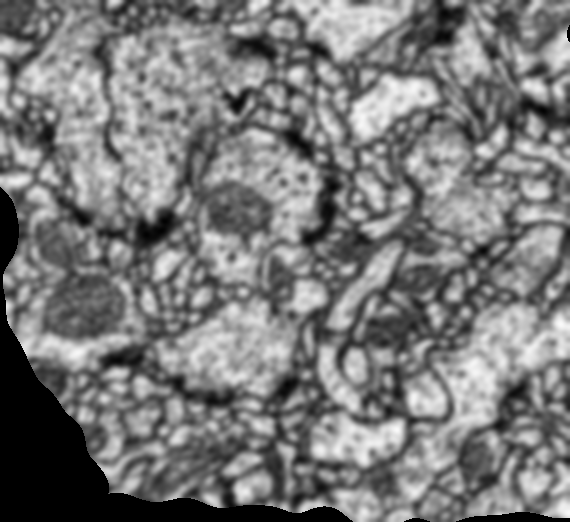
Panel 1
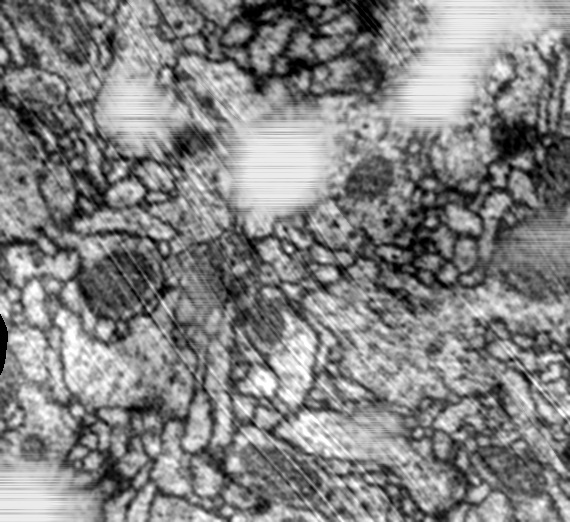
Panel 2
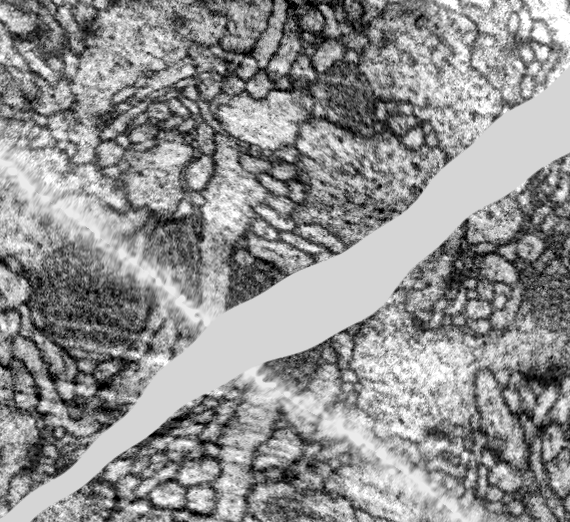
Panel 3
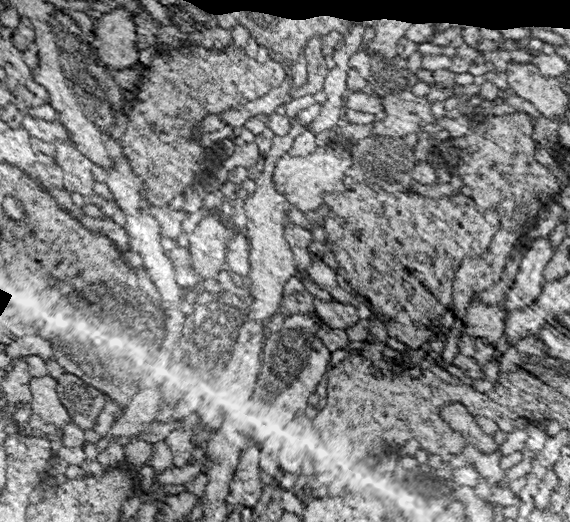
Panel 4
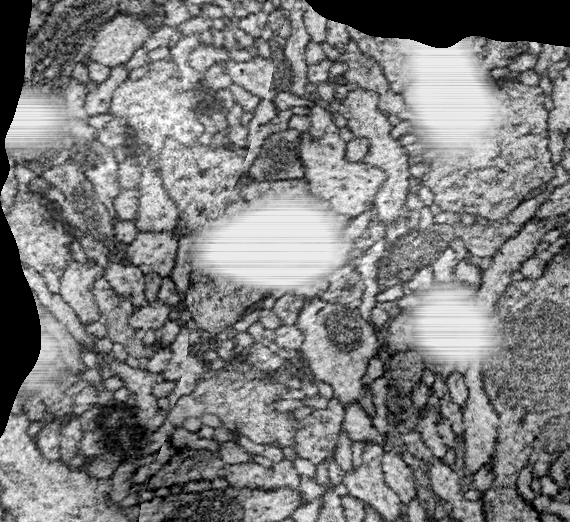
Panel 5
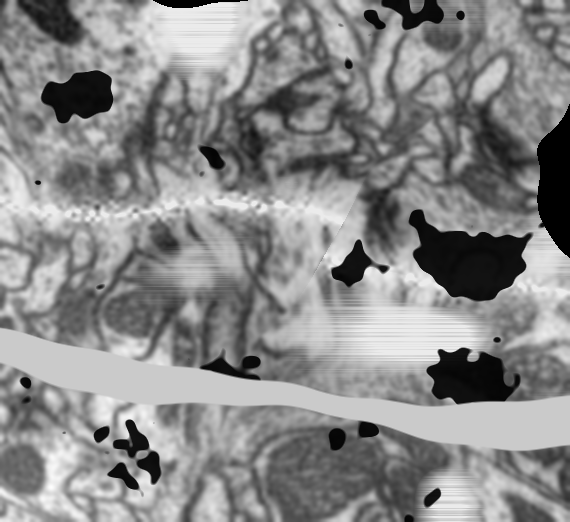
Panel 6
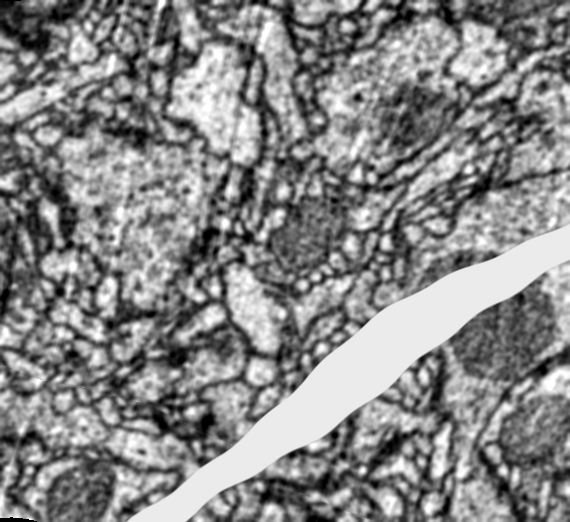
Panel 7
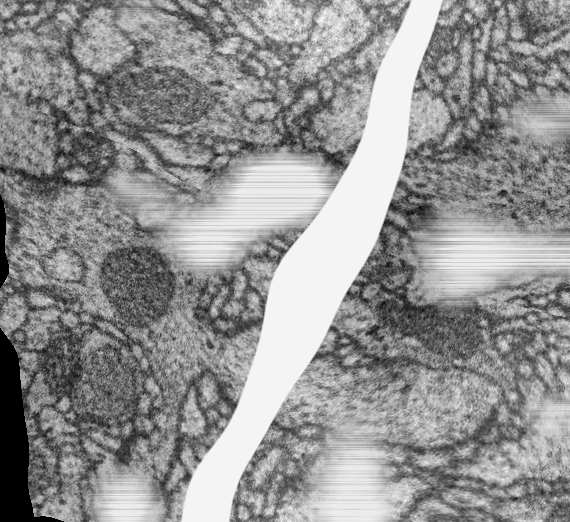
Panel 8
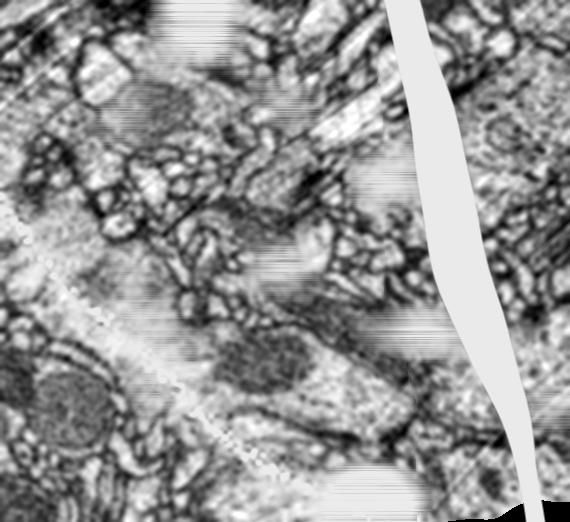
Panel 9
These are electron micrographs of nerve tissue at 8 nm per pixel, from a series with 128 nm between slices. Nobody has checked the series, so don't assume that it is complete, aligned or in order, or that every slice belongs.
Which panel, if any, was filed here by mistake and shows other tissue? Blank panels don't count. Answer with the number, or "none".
6

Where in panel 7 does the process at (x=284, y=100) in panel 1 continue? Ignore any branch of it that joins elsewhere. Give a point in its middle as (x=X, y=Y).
(x=54, y=87)

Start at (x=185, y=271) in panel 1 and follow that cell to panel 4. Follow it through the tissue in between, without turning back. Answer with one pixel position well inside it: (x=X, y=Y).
(x=466, y=346)

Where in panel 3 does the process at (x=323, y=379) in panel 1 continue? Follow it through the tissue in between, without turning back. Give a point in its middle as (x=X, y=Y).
(x=302, y=382)

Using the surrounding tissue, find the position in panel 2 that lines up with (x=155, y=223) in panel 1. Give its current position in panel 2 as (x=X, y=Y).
(x=460, y=171)

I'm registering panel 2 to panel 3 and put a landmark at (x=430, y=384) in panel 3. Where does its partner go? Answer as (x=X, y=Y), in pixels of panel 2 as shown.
(x=429, y=359)

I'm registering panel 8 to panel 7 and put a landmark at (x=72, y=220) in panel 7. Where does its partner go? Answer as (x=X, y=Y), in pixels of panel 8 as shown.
(x=567, y=211)

